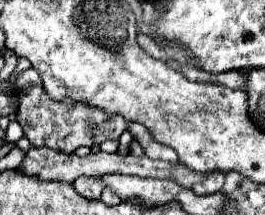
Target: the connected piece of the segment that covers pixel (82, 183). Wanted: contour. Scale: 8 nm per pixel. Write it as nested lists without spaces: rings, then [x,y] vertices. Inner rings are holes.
[[[77,177],[73,181],[73,187],[79,195],[87,197],[87,199],[99,199],[101,197],[101,191],[103,191],[103,181],[99,181],[97,177]]]

